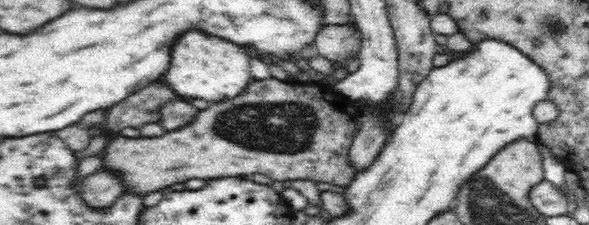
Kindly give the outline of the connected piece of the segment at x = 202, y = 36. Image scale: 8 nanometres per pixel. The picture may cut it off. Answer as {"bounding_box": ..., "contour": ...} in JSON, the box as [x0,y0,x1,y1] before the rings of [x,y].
{"bounding_box":[165,30,253,103],"contour":[[[189,30],[179,36],[171,48],[171,66],[165,74],[165,84],[169,84],[181,96],[203,98],[212,103],[235,98],[253,82],[249,60],[251,56],[247,48],[201,30]]]}

